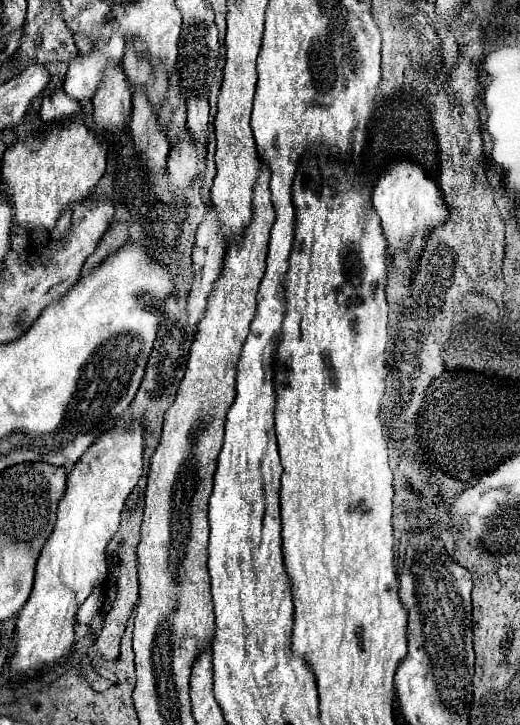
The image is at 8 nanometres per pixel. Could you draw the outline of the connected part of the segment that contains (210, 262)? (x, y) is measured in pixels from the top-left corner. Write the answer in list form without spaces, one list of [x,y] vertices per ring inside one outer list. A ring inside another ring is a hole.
[[[209,205],[207,207],[207,213],[197,229],[197,239],[195,239],[195,247],[193,247],[193,285],[191,285],[191,291],[187,295],[187,321],[189,321],[189,327],[197,333],[199,329],[199,321],[203,319],[205,315],[205,309],[207,309],[207,299],[209,299],[209,293],[213,291],[213,283],[217,281],[219,277],[219,271],[223,267],[223,257],[225,257],[225,243],[221,241],[221,233],[219,233],[219,221],[217,221],[217,213],[215,209]]]

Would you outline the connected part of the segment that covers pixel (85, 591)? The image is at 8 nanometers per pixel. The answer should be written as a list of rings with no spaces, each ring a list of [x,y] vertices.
[[[135,423],[135,431],[127,429],[109,429],[105,431],[87,451],[81,461],[71,469],[67,477],[67,491],[59,501],[57,509],[57,523],[53,529],[53,535],[43,545],[43,555],[39,555],[37,571],[35,571],[35,585],[33,591],[25,603],[25,607],[17,615],[17,627],[15,627],[15,651],[9,661],[11,669],[11,681],[29,681],[39,671],[49,669],[53,665],[59,665],[71,651],[75,641],[75,615],[77,609],[83,605],[83,601],[89,597],[89,593],[107,577],[107,559],[105,559],[105,547],[115,535],[119,527],[119,517],[125,499],[137,485],[139,477],[143,473],[143,429],[139,423]]]

